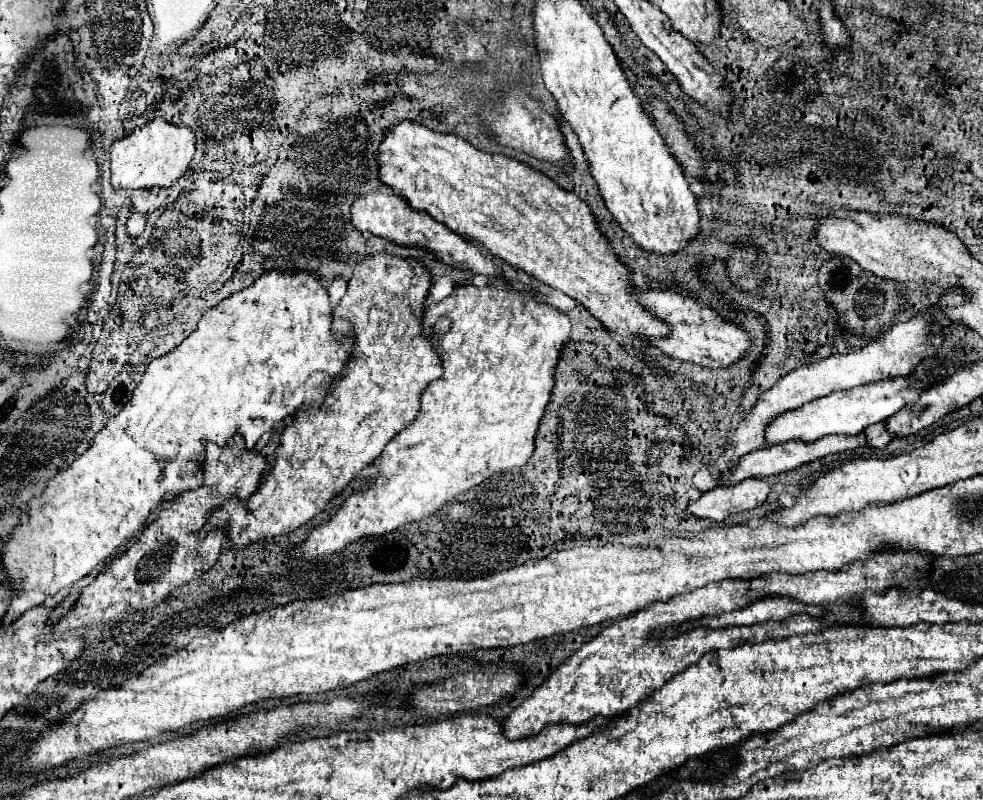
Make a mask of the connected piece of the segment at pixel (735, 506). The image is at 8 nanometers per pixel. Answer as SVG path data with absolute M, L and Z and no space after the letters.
M743 479L737 485L713 487L705 491L697 501L689 503L689 513L701 519L725 521L733 513L741 513L763 505L771 487L763 479Z

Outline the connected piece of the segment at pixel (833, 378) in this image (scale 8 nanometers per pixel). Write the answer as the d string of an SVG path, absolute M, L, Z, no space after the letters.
M933 313L917 315L907 323L893 325L893 329L885 337L869 343L863 349L841 353L841 355L837 353L837 355L831 355L827 359L809 363L805 367L799 367L799 369L787 373L771 389L763 391L759 395L757 403L753 405L753 409L739 421L737 429L729 431L727 447L733 449L733 459L729 461L729 469L733 469L743 455L747 455L755 449L761 449L765 445L765 427L769 425L769 421L773 421L773 417L777 417L785 411L793 411L793 409L797 409L797 407L801 407L813 399L825 397L833 391L853 389L853 387L861 387L865 383L883 381L883 379L913 373L919 363L923 363L927 357L935 355L937 349L941 347L943 337L939 333L941 333L941 327L935 325Z

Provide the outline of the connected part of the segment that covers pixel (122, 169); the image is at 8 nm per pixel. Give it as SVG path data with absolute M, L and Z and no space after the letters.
M155 119L143 127L135 127L127 137L115 141L109 149L111 185L115 189L147 189L169 187L189 167L195 153L195 135L185 125L173 125L165 119Z

